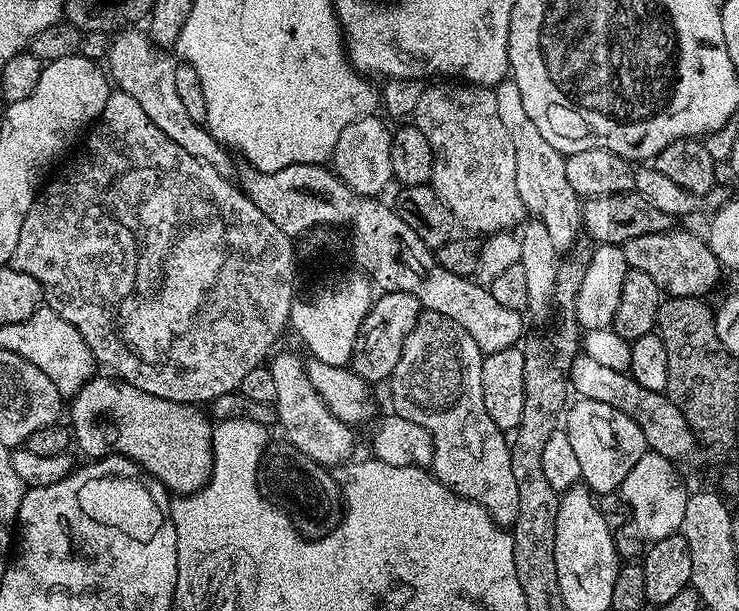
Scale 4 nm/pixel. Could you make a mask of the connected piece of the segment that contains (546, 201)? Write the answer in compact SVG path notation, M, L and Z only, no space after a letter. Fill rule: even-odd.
M505 78L496 85L494 91L498 102L498 118L502 118L502 126L506 126L510 142L514 142L514 174L525 213L531 214L546 226L557 250L571 249L576 235L582 232L582 200L566 178L565 153L554 150L554 146L542 138L542 130L538 130L530 114L526 114L522 94L512 79Z

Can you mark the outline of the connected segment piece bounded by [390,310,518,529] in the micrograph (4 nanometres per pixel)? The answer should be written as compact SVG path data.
M421 311L390 377L391 411L410 422L418 422L418 426L432 435L434 458L430 471L440 483L459 496L478 502L496 524L511 529L518 518L518 482L514 478L514 469L510 467L509 437L498 426L494 426L494 418L486 414L486 398L482 398L484 358L485 353L478 350L478 342L474 342L474 338L470 338L470 334L466 334L466 330L458 326L454 318L446 318L437 312Z

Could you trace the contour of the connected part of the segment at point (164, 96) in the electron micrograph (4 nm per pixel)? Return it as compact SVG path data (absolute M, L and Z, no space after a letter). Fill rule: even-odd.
M128 26L117 31L107 45L106 72L111 83L119 91L130 94L130 98L134 98L134 102L138 102L138 106L146 110L146 118L150 118L150 122L154 122L154 126L158 126L158 130L162 130L172 142L178 142L178 146L182 146L186 154L194 154L194 158L202 158L207 164L214 166L218 174L231 177L232 160L227 156L229 153L225 145L218 143L208 132L207 127L194 122L190 114L186 114L186 106L182 106L178 85L174 82L176 64L173 57L171 55L168 57L164 53L167 51L153 44L145 33L143 36L134 29L136 28Z

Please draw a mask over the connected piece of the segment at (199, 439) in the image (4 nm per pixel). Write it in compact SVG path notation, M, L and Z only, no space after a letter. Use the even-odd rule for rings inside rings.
M103 374L93 375L92 379L84 384L76 391L76 395L71 397L70 404L72 404L72 424L70 423L70 431L75 447L81 448L85 452L85 457L99 458L101 456L107 456L109 454L115 454L118 456L129 456L139 468L143 471L149 472L155 480L162 482L165 489L172 494L191 494L198 491L203 484L208 483L208 475L212 473L212 430L214 427L213 421L209 419L207 415L204 416L199 407L195 404L179 404L178 402L170 402L166 398L154 398L150 394L146 394L142 390L138 390L134 386L130 386L125 380L119 378L113 378L111 375Z

